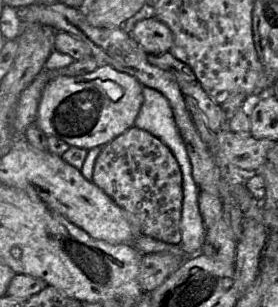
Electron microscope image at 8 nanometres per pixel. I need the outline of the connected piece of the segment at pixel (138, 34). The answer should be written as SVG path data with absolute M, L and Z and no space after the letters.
M155 17L138 21L130 34L147 54L161 55L169 52L173 44L173 33Z

